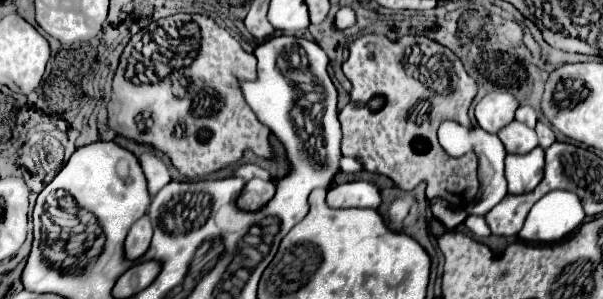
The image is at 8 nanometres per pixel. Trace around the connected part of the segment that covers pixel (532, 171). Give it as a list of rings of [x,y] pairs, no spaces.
[[[535,148],[529,154],[515,156],[507,154],[505,158],[505,178],[509,194],[527,194],[543,178],[543,148]]]

